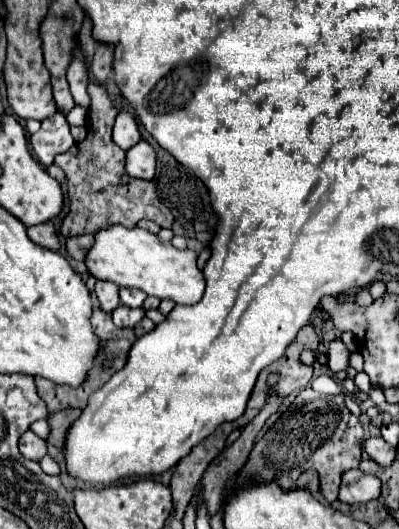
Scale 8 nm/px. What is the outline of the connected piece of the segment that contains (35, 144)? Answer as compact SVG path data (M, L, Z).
M54 114L42 122L42 128L30 136L30 146L42 166L50 166L58 154L64 154L74 144L70 124L64 114Z

